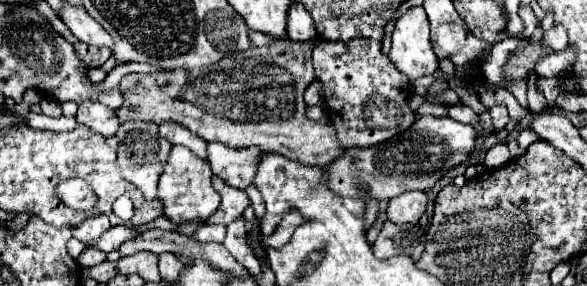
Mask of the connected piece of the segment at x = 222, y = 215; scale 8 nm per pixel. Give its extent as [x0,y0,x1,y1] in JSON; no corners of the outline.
[207,176,249,226]

